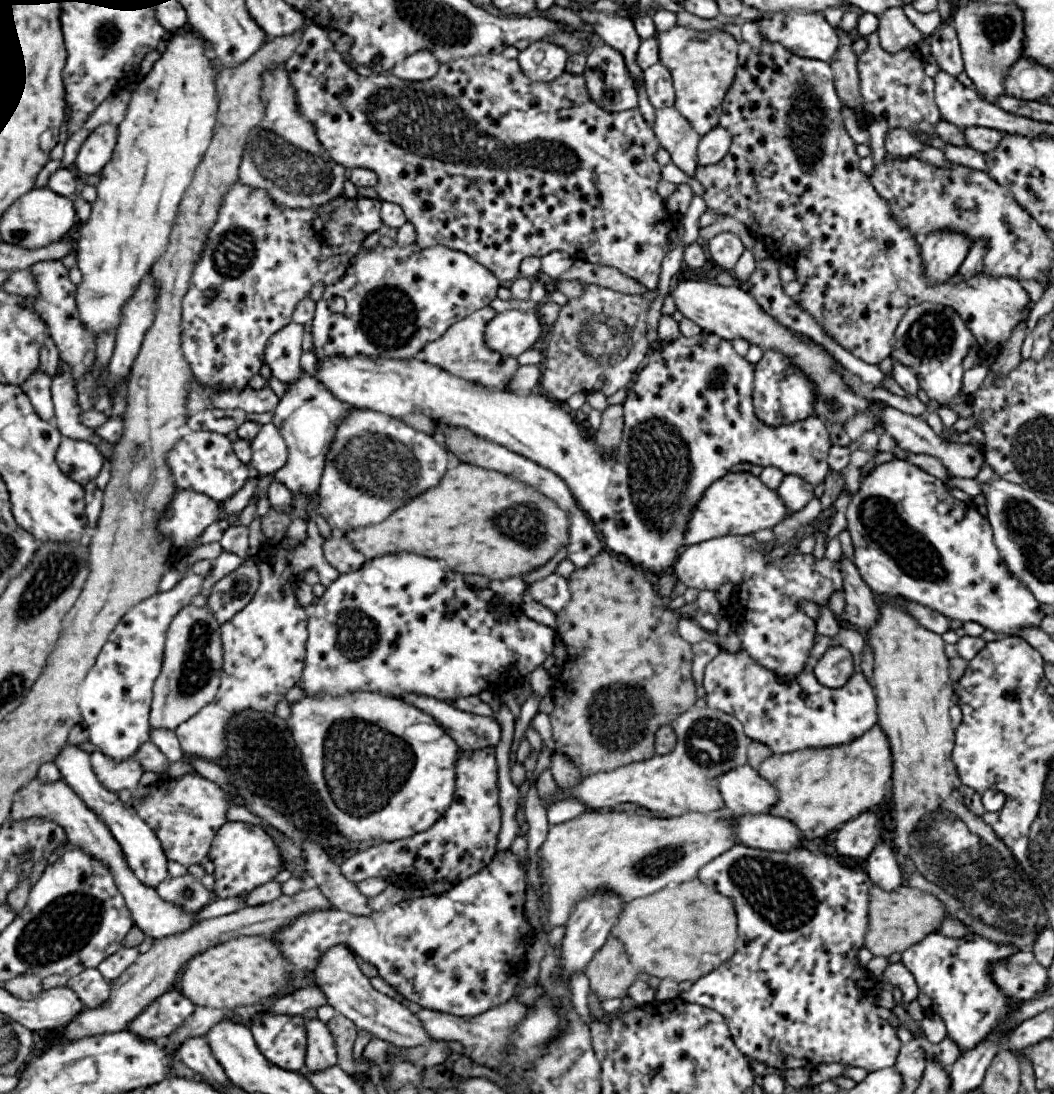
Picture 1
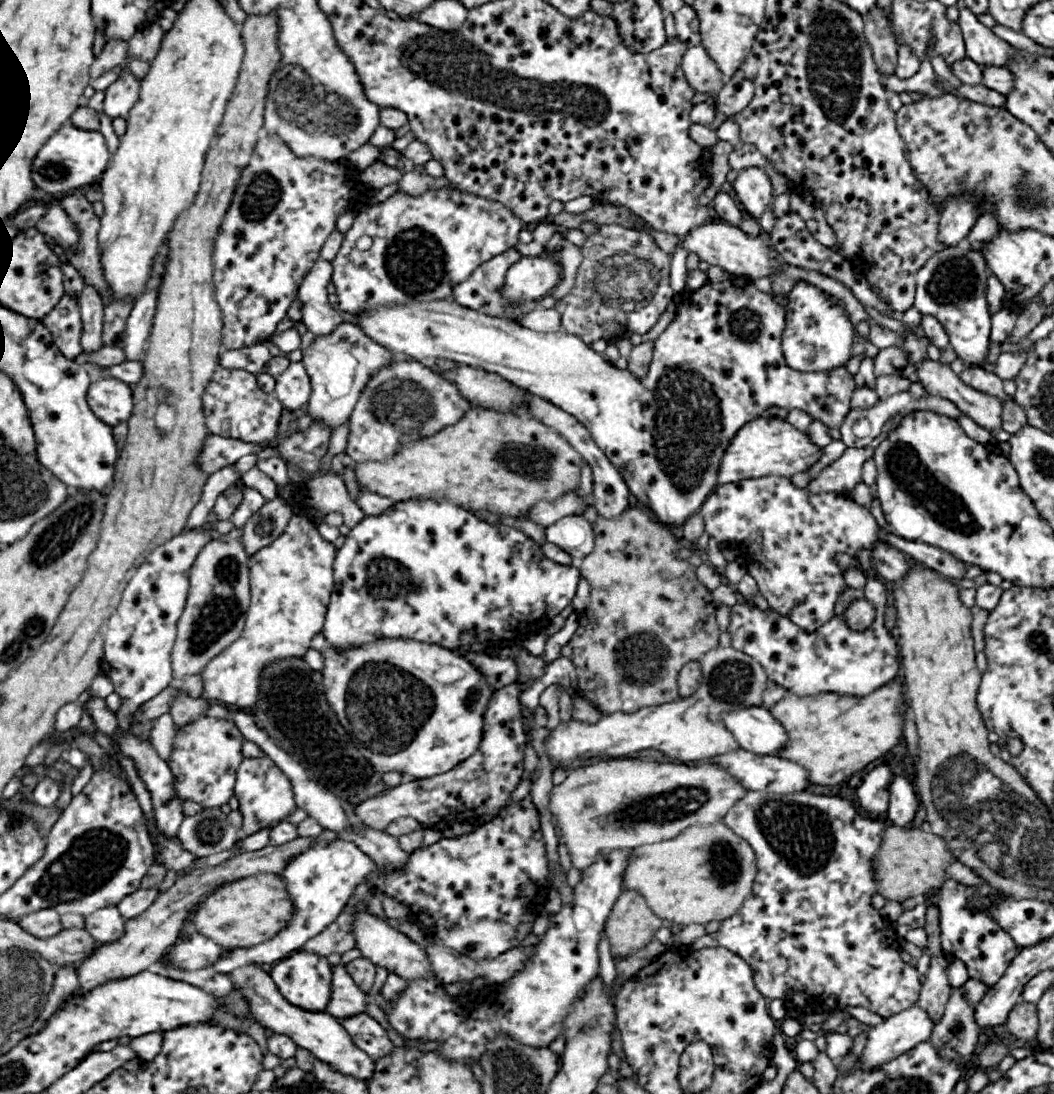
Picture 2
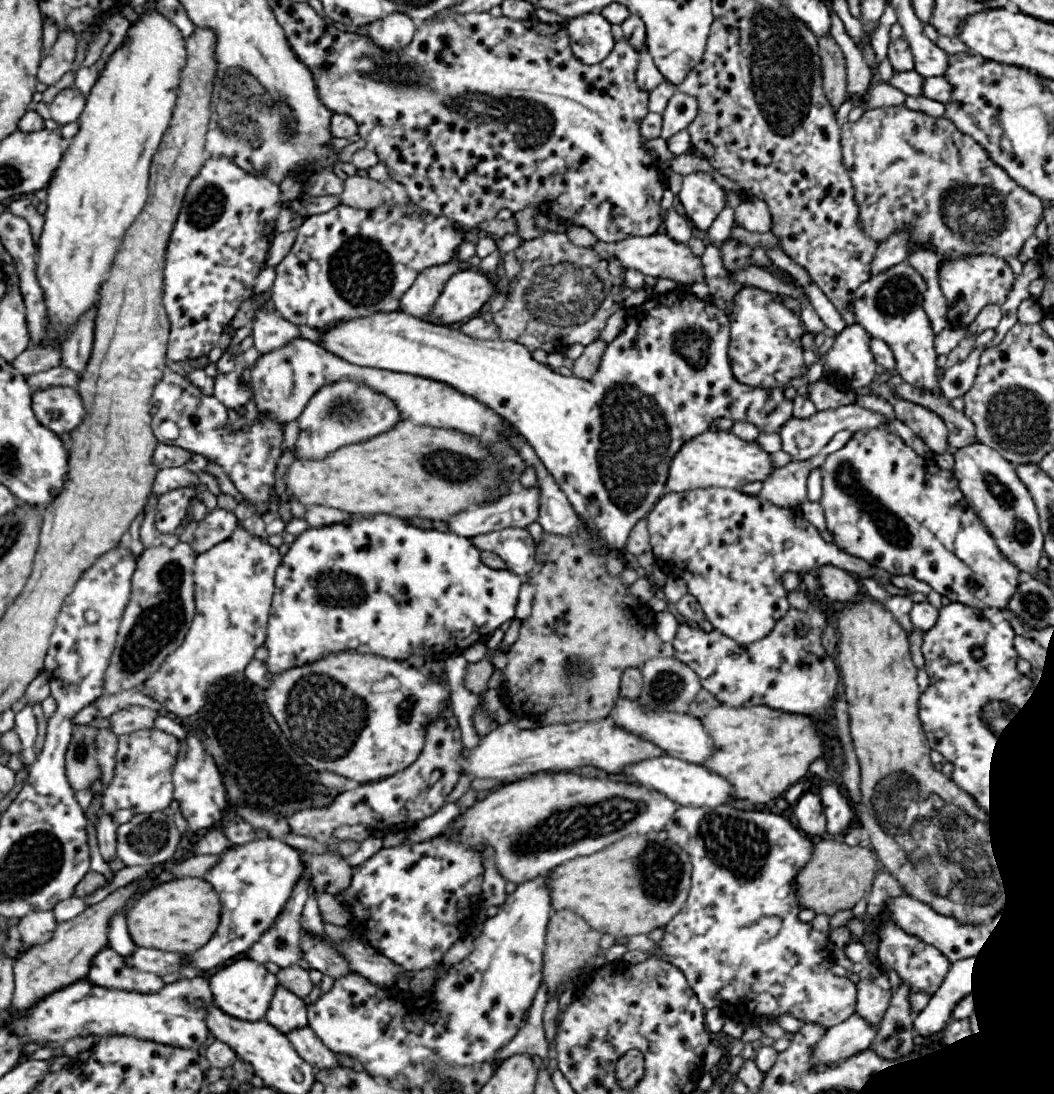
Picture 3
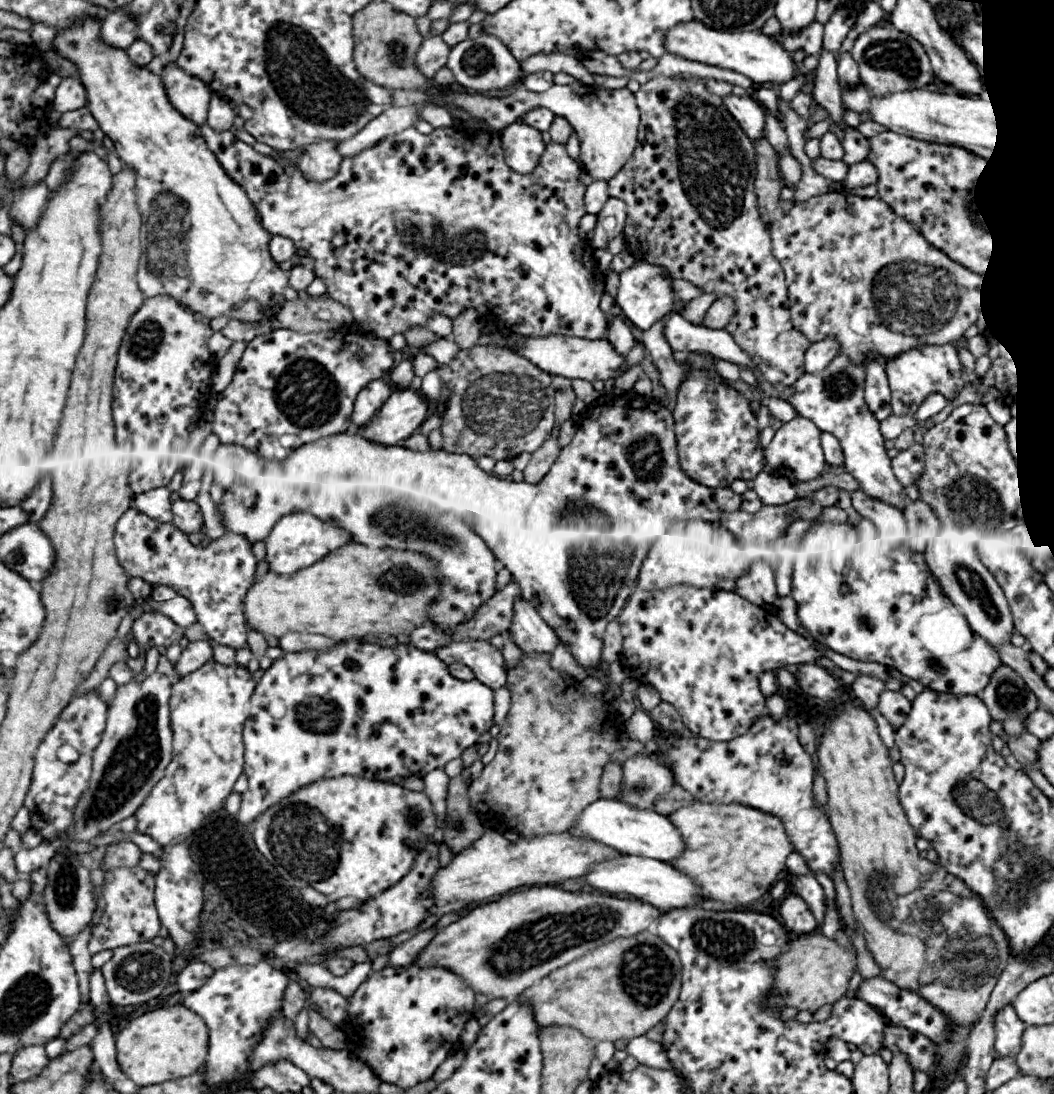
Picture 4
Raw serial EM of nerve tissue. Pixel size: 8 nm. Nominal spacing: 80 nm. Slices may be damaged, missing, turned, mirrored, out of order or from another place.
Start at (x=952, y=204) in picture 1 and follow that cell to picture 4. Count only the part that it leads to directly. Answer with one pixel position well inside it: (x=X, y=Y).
(x=854, y=272)

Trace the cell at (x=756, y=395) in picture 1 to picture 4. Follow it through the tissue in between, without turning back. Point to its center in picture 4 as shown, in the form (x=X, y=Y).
(x=717, y=439)

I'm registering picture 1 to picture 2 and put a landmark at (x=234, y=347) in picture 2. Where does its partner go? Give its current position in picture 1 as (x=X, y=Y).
(x=209, y=407)

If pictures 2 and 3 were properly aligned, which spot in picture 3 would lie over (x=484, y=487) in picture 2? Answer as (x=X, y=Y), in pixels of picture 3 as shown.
(x=425, y=496)

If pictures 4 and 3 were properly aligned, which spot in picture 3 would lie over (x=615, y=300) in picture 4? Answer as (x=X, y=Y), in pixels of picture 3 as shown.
(x=678, y=197)

